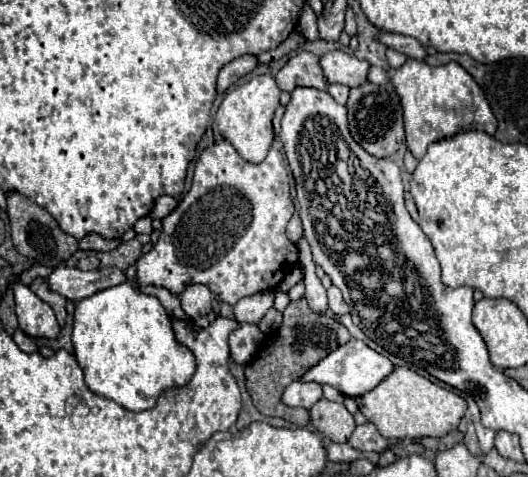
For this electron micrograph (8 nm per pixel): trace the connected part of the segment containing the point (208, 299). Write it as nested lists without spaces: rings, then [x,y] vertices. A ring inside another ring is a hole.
[[[206,285],[186,287],[186,291],[180,295],[180,301],[182,301],[182,309],[192,319],[208,315],[212,311],[212,293]]]

